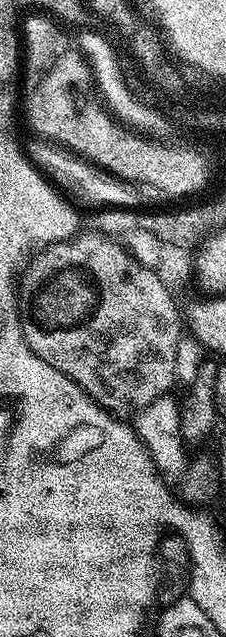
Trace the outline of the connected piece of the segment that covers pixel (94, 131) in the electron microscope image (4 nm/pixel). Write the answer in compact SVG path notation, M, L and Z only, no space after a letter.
M66 52L44 71L32 88L27 98L27 126L37 128L41 136L49 136L61 145L74 146L81 151L81 156L89 161L97 161L108 166L119 176L132 179L136 184L144 182L155 190L164 190L167 194L195 194L207 182L207 162L195 150L187 146L179 146L176 150L166 150L159 140L148 140L142 133L128 128L123 122L116 120L111 110L101 101L97 93L96 81L92 77L91 64L79 52Z

